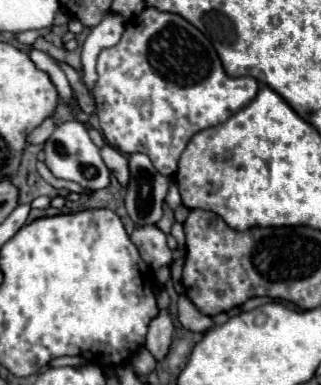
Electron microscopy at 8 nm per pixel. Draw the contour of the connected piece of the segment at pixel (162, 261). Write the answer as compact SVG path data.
M136 225L130 233L130 241L138 247L142 259L152 269L172 263L172 251L166 245L166 235L156 225Z

